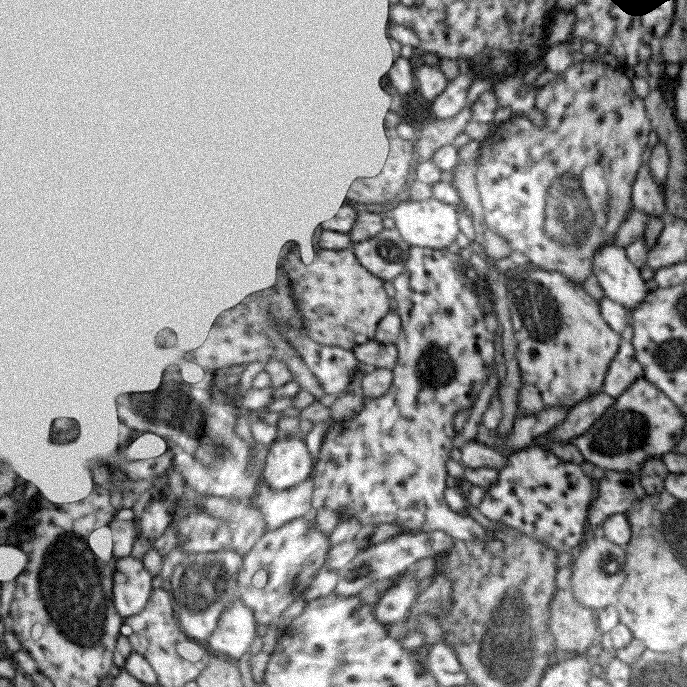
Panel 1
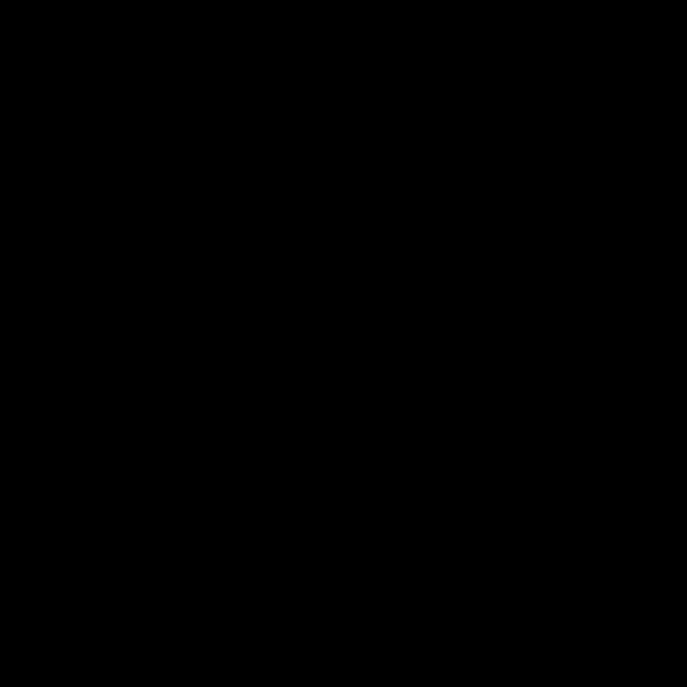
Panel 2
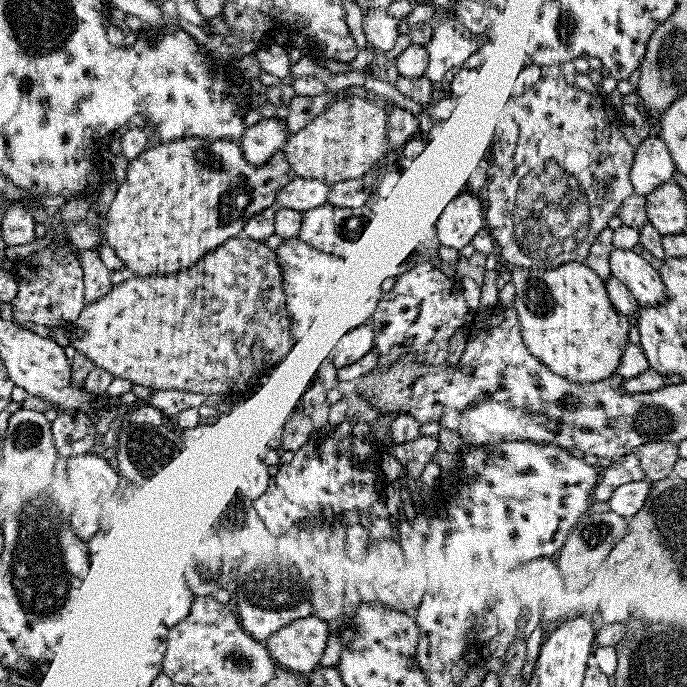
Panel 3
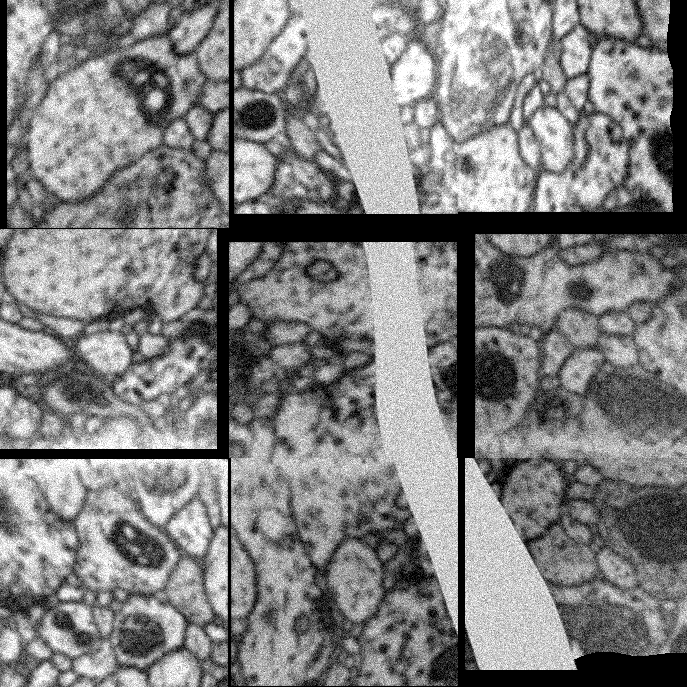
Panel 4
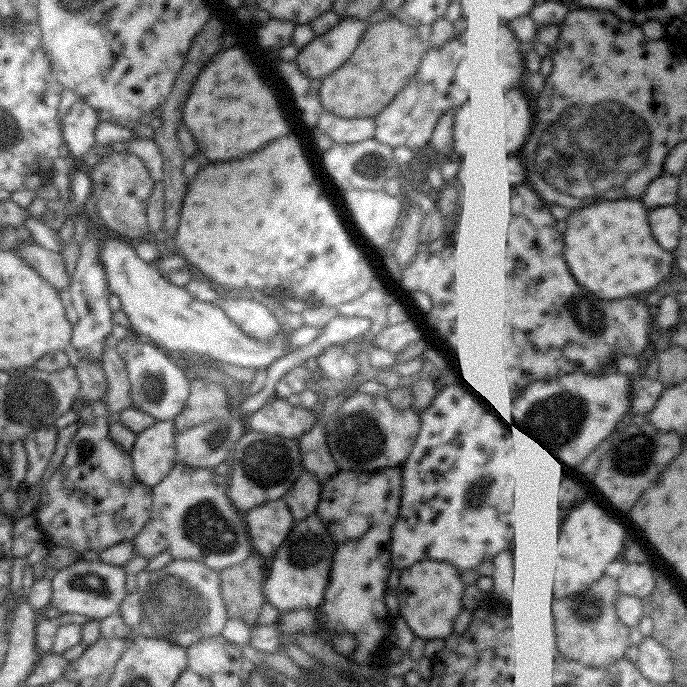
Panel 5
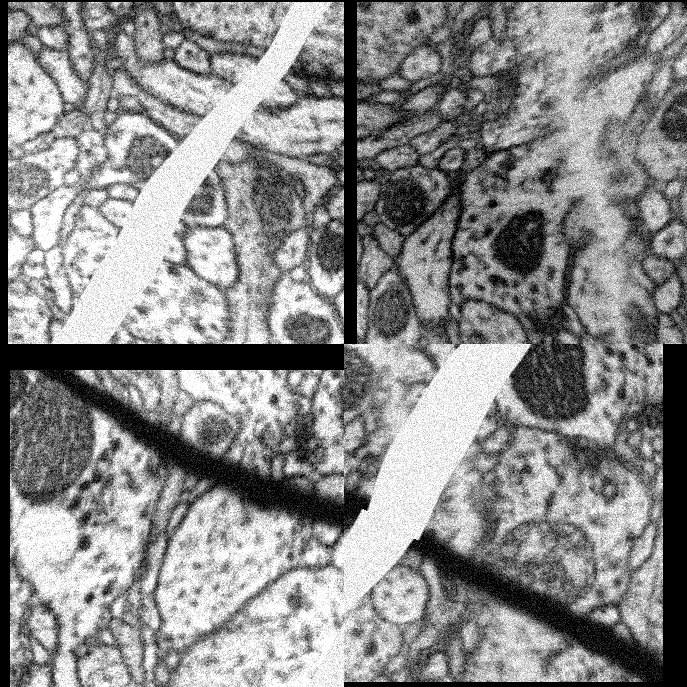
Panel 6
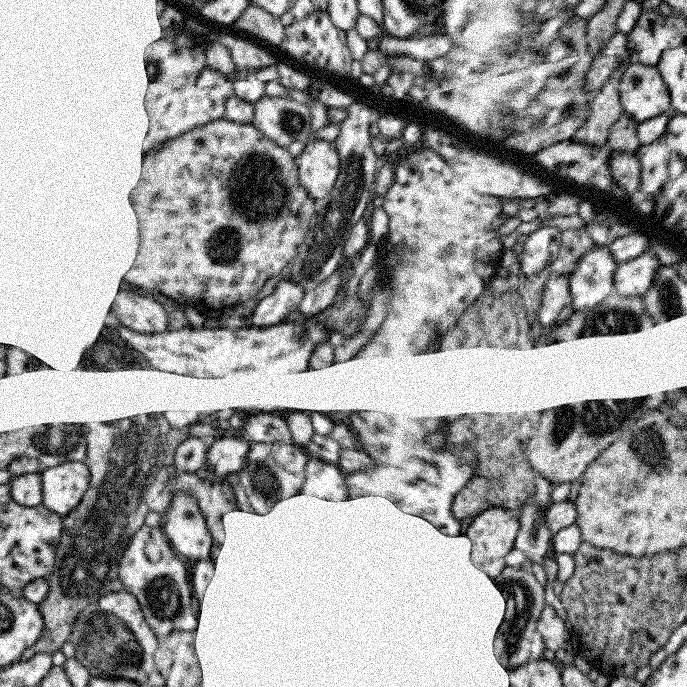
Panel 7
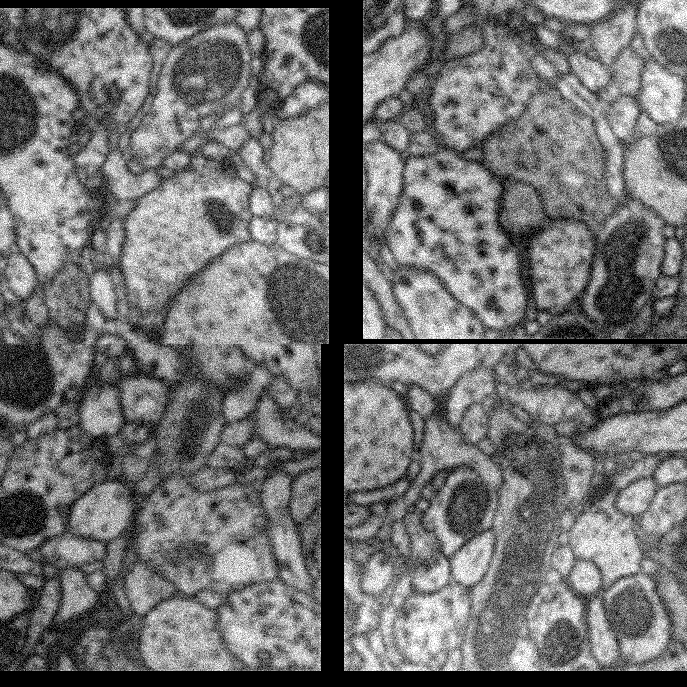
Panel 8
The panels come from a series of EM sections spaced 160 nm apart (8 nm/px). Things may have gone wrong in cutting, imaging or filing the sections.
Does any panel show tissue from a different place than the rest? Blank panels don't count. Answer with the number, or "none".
none

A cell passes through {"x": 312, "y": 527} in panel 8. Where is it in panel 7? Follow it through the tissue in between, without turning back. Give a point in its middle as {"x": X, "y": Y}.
{"x": 601, "y": 27}

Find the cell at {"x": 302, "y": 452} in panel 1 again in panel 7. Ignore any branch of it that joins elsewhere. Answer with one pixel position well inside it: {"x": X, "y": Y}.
{"x": 140, "y": 314}

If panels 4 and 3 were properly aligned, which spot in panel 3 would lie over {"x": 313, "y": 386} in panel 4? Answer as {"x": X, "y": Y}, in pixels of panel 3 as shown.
{"x": 420, "y": 492}

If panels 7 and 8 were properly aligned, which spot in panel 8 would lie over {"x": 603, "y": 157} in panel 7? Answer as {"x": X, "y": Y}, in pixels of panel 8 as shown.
{"x": 302, "y": 607}

